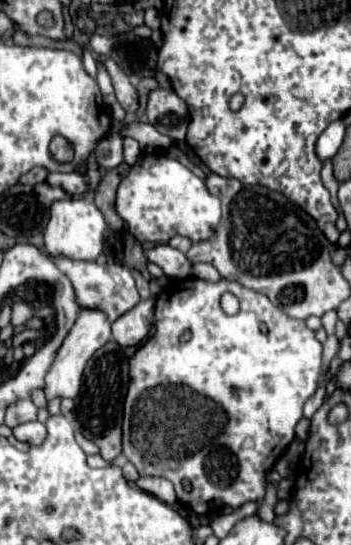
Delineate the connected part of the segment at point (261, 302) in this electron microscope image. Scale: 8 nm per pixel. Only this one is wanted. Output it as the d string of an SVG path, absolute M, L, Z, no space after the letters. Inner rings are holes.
M175 279L171 281L157 297L157 311L155 311L155 335L149 337L131 357L131 365L129 365L129 391L125 397L125 411L123 411L123 455L137 467L141 477L165 477L175 485L175 493L177 499L181 503L187 503L195 513L205 515L205 513L213 513L217 509L221 509L223 505L229 507L241 507L247 501L261 501L265 497L265 473L271 465L275 465L275 461L283 455L283 451L287 449L287 445L293 441L295 437L295 425L297 421L303 417L303 405L305 401L315 393L317 389L317 381L321 375L321 343L315 339L315 331L307 329L305 321L299 319L291 319L285 317L285 313L281 313L281 309L277 309L265 295L255 293L251 289L245 289L241 283L237 281L203 281L203 279ZM223 293L235 293L235 297L241 303L241 309L237 315L225 315L219 301ZM259 323L265 323L269 333L263 335L259 331ZM231 389L239 389L241 391L241 399L235 399ZM181 479L189 479L193 483L193 491L187 493L181 485Z

